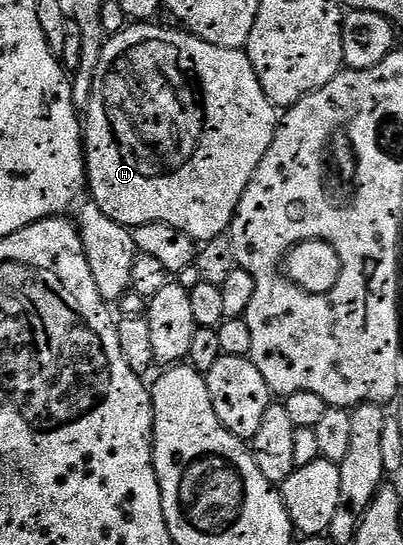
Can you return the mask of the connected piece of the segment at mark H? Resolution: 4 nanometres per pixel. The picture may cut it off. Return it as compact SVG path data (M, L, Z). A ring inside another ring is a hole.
M135 22L124 27L122 32L114 33L104 43L101 62L95 71L91 100L87 103L83 124L89 192L95 205L102 212L107 213L109 218L113 218L113 222L123 224L129 229L134 230L146 224L168 224L189 234L196 242L206 242L224 235L230 229L241 194L255 173L255 168L260 164L261 158L272 145L278 128L279 112L264 94L260 79L257 78L246 51L237 48L219 48L216 44L205 42L199 36L193 36L186 30L175 28L162 28L159 22Z

